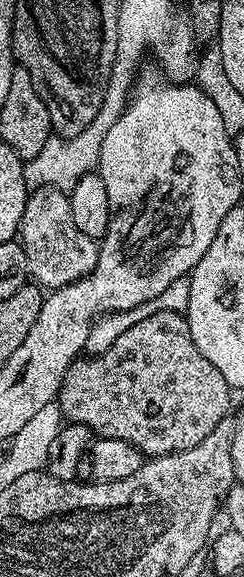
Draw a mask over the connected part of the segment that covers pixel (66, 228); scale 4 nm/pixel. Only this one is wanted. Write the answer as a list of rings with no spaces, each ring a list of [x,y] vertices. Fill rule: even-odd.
[[[52,185],[29,192],[26,211],[22,211],[18,240],[26,251],[29,278],[44,291],[61,289],[90,275],[98,263],[98,242],[90,239],[90,235],[82,235],[82,231],[74,227],[69,194]]]

